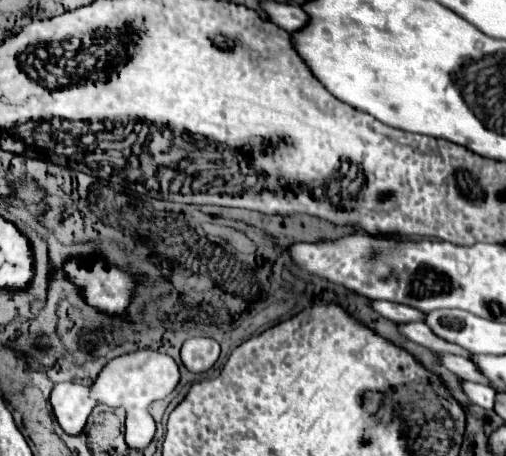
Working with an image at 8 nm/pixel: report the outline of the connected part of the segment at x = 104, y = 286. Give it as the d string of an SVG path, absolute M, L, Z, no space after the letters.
M75 258L65 264L65 272L69 274L71 282L81 286L81 292L91 306L107 314L125 312L135 288L135 282L127 272L99 260L95 260L91 266L89 262L83 264Z

